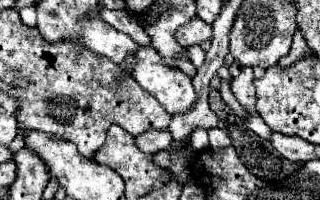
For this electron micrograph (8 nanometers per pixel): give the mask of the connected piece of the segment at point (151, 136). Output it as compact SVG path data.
M168 129L162 131L148 131L138 137L134 137L134 145L142 149L142 153L156 153L160 149L172 147L172 135Z

